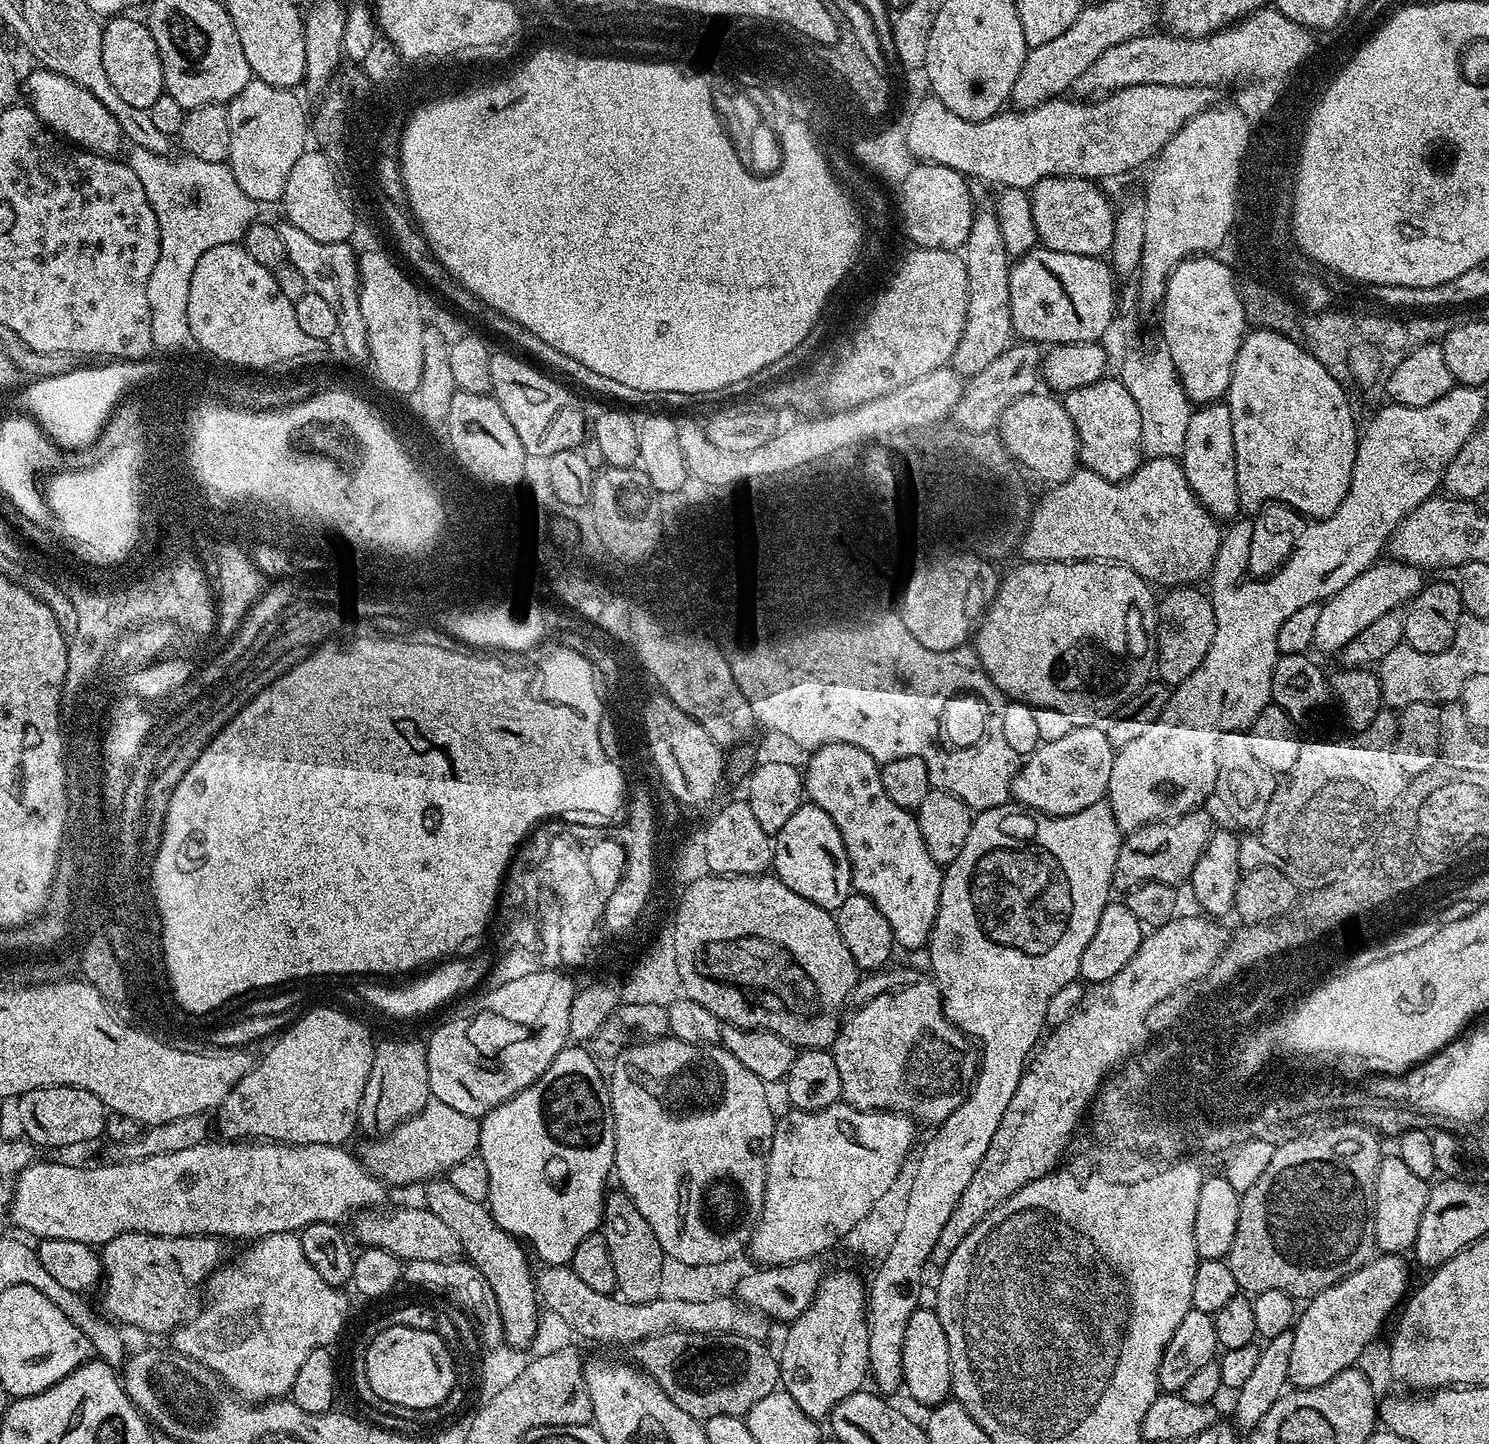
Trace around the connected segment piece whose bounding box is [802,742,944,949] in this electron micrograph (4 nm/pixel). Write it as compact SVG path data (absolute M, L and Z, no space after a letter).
M846 742L823 744L815 749L808 760L808 769L803 769L804 790L807 799L817 804L830 818L834 818L834 826L842 834L842 842L846 846L848 861L852 867L852 886L861 896L869 896L882 912L882 918L890 922L893 941L904 948L923 949L932 934L932 927L940 905L940 891L944 881L941 865L930 858L930 850L926 850L926 842L922 842L922 830L918 826L915 815L909 809L897 806L886 794L886 786L882 786L880 777L881 765L877 764L866 750L858 746L850 746Z

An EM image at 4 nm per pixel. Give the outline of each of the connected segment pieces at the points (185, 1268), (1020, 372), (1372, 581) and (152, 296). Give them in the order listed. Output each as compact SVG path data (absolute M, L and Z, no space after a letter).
M145 1232L115 1236L102 1248L103 1311L113 1321L133 1324L144 1332L175 1332L185 1323L188 1307L196 1291L201 1291L206 1274L221 1267L225 1257L220 1244L215 1236L155 1236Z
M1031 342L1013 343L1002 354L998 354L998 358L994 358L994 362L990 362L990 366L986 366L986 370L982 370L979 374L967 381L967 384L963 387L960 401L957 403L956 408L953 409L951 415L960 416L960 424L968 424L968 428L986 428L989 432L992 432L999 425L1000 416L1006 410L1006 406L1010 406L1018 398L1022 398L1027 392L1037 391L1041 380L1041 345Z
M1391 558L1373 564L1365 572L1358 574L1358 578L1350 582L1350 586L1342 586L1336 596L1331 596L1320 604L1318 626L1314 626L1313 645L1324 652L1339 653L1340 648L1350 642L1350 638L1362 634L1362 630L1366 630L1366 626L1371 626L1376 619L1382 618L1382 614L1390 614L1407 605L1424 587L1424 576L1425 573L1413 564L1401 564L1399 560Z
M133 147L132 153L126 156L126 163L134 170L134 174L138 174L138 182L142 182L142 190L146 190L146 198L150 202L150 206L154 210L154 214L158 218L158 230L160 231L160 249L158 250L158 262L154 262L154 274L150 274L150 282L146 282L146 302L150 302L150 334L152 335L152 347L164 354L174 354L170 352L196 352L198 345L194 334L190 334L190 322L186 318L186 302L190 298L190 278L194 274L194 266L198 266L198 258L202 258L202 254L206 254L206 250L210 250L214 246L222 246L223 244L234 244L244 239L244 232L257 219L256 208L257 201L251 200L246 194L246 190L242 190L242 186L238 186L238 182L234 178L232 169L227 163L215 164L214 162L202 162L198 158L187 154L180 154L175 160L175 155L169 154L152 154L150 150Z

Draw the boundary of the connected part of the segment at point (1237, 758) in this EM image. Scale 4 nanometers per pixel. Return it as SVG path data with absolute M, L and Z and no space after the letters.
M1247 731L1224 733L1218 742L1218 778L1214 796L1220 799L1222 807L1228 808L1234 823L1248 828L1244 830L1259 828L1266 814L1266 806L1270 806L1270 798L1274 798L1277 783L1277 773L1266 770L1262 762L1254 758Z

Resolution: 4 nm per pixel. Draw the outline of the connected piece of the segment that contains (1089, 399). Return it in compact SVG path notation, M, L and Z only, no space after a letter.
M1105 378L1098 382L1090 382L1090 386L1082 386L1078 390L1067 393L1063 401L1066 414L1070 414L1076 427L1076 437L1080 443L1079 463L1083 467L1115 484L1130 478L1138 471L1146 459L1142 446L1142 414L1138 410L1138 402L1134 402L1123 379Z

